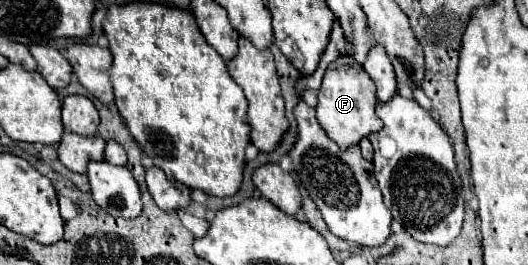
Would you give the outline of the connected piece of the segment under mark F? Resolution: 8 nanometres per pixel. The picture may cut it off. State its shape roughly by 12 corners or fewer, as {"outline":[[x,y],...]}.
{"outline":[[353,56],[333,60],[317,120],[341,148],[381,130],[371,78]]}

